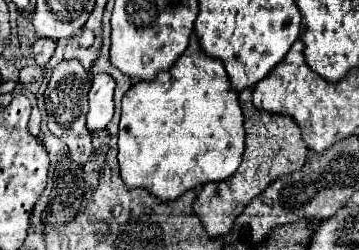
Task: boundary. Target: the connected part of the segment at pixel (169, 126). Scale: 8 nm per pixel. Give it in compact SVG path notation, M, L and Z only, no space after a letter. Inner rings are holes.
M192 34L190 36L190 44L188 48L184 50L184 54L176 60L176 64L164 72L164 74L158 74L156 80L152 82L136 82L128 92L126 96L122 98L122 116L120 116L120 138L118 138L118 162L120 162L120 176L126 184L126 188L144 188L148 190L154 198L158 198L160 202L170 202L174 198L178 198L180 194L188 192L188 190L200 190L204 184L208 182L222 182L222 180L228 180L240 166L242 162L242 154L244 154L244 128L242 128L242 110L238 106L238 94L232 90L230 82L228 82L228 76L226 76L226 70L222 66L220 60L216 58L210 58L202 52L200 44L198 44L198 38Z

